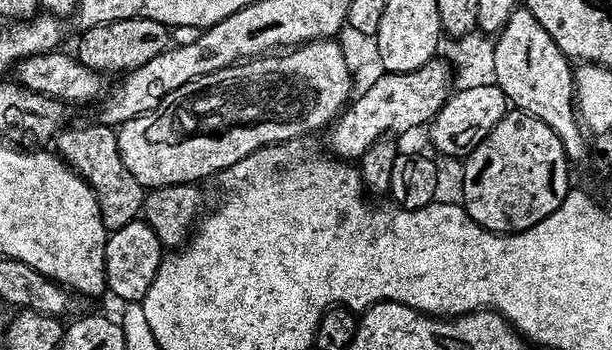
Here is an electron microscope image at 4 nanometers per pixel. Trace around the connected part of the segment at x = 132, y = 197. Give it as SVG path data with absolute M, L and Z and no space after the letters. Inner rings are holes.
M93 124L74 125L71 129L63 128L56 137L56 153L90 186L98 201L100 219L104 227L113 231L139 220L144 207L144 186L136 180L132 171L128 171L128 167L124 167L124 159L120 159L117 132L109 125Z

